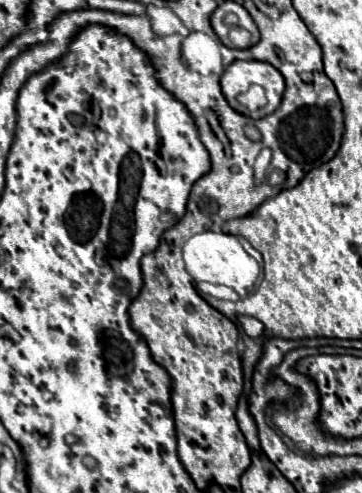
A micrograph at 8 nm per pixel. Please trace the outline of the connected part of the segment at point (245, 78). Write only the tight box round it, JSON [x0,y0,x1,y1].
[221,60,285,120]

